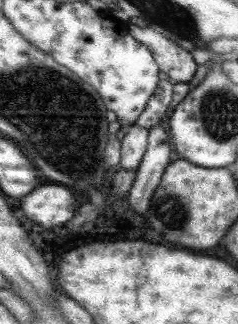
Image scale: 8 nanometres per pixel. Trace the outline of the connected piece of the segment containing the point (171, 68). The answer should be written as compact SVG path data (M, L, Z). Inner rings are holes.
M130 24L128 31L136 40L144 44L144 47L152 51L156 63L159 63L160 71L168 75L170 82L189 82L192 79L196 64L190 52L184 51L151 27Z

